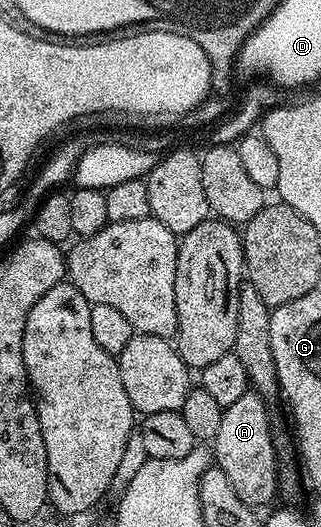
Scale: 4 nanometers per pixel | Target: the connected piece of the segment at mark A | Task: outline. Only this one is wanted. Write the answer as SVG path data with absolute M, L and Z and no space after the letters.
M248 389L244 397L232 401L220 417L220 429L212 441L212 459L224 474L228 482L244 501L244 505L255 509L262 509L265 503L270 503L278 489L278 455L274 450L275 432L270 431L270 410L265 399L259 397L258 392Z

